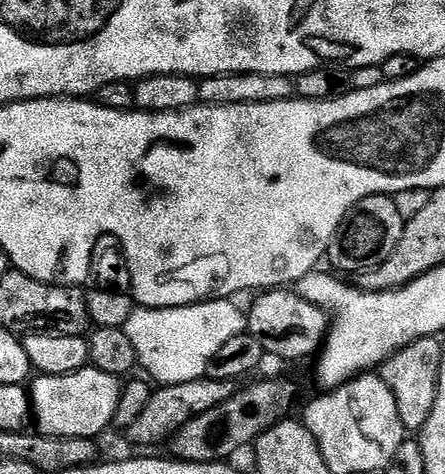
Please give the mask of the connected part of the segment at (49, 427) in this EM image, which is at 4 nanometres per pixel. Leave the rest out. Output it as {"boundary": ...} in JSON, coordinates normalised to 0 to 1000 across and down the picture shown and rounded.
{"boundary":[[[196,776],[144,793],[97,789],[79,795],[74,810],[76,823],[72,814],[65,833],[83,914],[137,924],[180,920],[218,926],[249,905],[261,878],[261,852],[270,852],[276,808],[243,785]]]}

